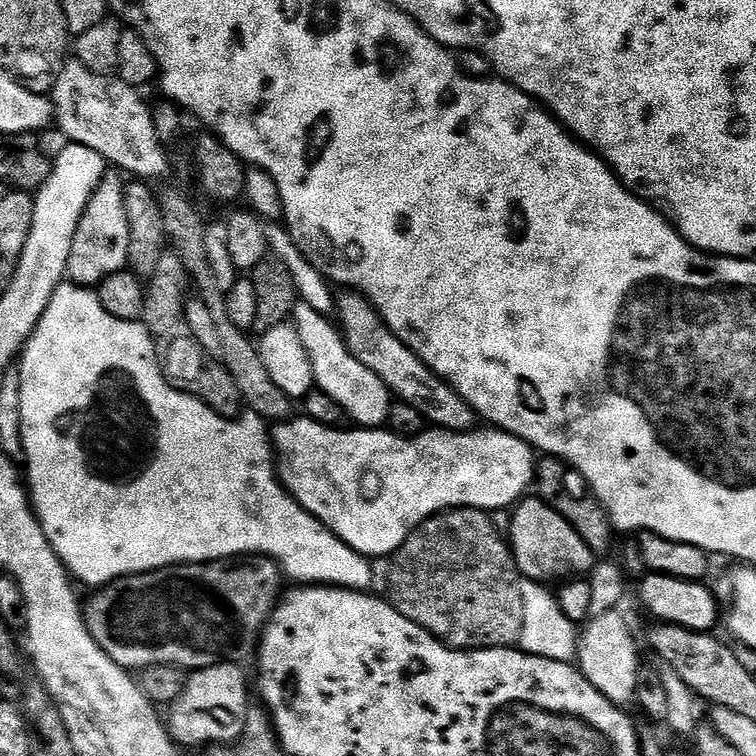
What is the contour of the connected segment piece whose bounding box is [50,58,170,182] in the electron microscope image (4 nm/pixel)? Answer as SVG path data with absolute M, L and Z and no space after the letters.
M75 58L65 63L50 93L56 126L69 143L97 151L111 167L120 168L121 173L128 172L134 178L152 182L169 172L170 160L165 145L157 138L152 109L141 96L119 76L109 78L90 71Z

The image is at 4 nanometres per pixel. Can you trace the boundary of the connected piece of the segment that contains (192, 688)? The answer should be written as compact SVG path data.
M229 662L227 664L215 664L209 668L195 669L185 679L182 694L170 706L172 712L166 716L166 727L172 734L172 739L177 745L196 744L195 746L203 746L206 744L226 744L231 745L233 742L239 741L242 734L242 726L246 726L246 714L250 707L250 699L248 700L248 688L250 692L250 680L244 677L244 672L239 663Z

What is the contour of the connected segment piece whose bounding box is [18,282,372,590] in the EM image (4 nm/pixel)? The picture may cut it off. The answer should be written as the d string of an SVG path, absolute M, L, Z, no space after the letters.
M65 282L58 286L58 290L54 290L54 298L50 298L50 306L46 306L46 314L42 314L42 318L38 322L38 326L34 330L34 334L28 340L28 345L25 346L22 355L18 360L20 370L20 393L22 394L22 442L24 443L24 458L23 463L28 464L28 476L26 472L26 488L30 493L30 499L36 517L40 520L40 525L44 527L46 538L50 542L50 546L60 556L60 561L64 563L64 567L77 581L80 580L84 584L89 584L89 589L95 590L103 588L105 584L112 580L117 580L123 576L133 576L139 572L153 572L156 568L170 568L177 564L202 564L205 560L226 560L230 556L270 556L281 569L300 586L310 584L323 584L334 588L354 588L357 590L368 590L372 586L372 560L369 557L361 556L359 552L354 551L350 546L346 546L346 542L342 542L342 538L338 538L329 528L324 527L320 521L315 520L313 516L300 505L292 493L288 491L285 485L281 484L278 475L278 465L274 455L272 446L272 437L270 428L266 421L257 416L254 412L245 411L243 414L229 418L227 416L219 416L213 408L208 408L195 396L189 396L187 392L179 392L177 388L172 387L169 383L167 375L162 371L161 361L155 352L155 344L152 341L152 336L148 332L147 326L142 322L134 320L123 320L122 318L114 318L114 314L106 314L106 310L102 310L102 302L96 297L95 291L91 287Z

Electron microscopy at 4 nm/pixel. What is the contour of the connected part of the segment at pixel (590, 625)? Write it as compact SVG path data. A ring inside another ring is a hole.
M620 610L592 616L583 625L578 636L578 667L594 686L594 690L601 692L610 703L628 706L635 701L642 661L636 653L636 640Z

